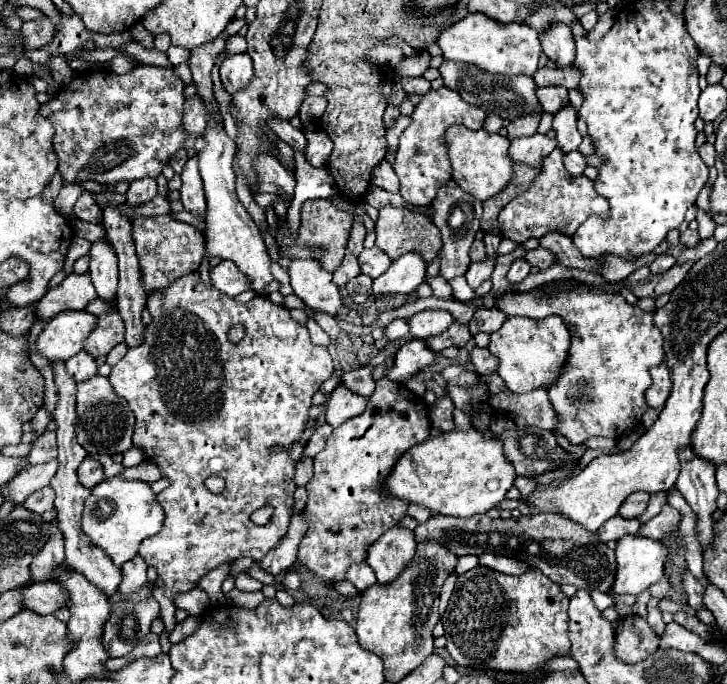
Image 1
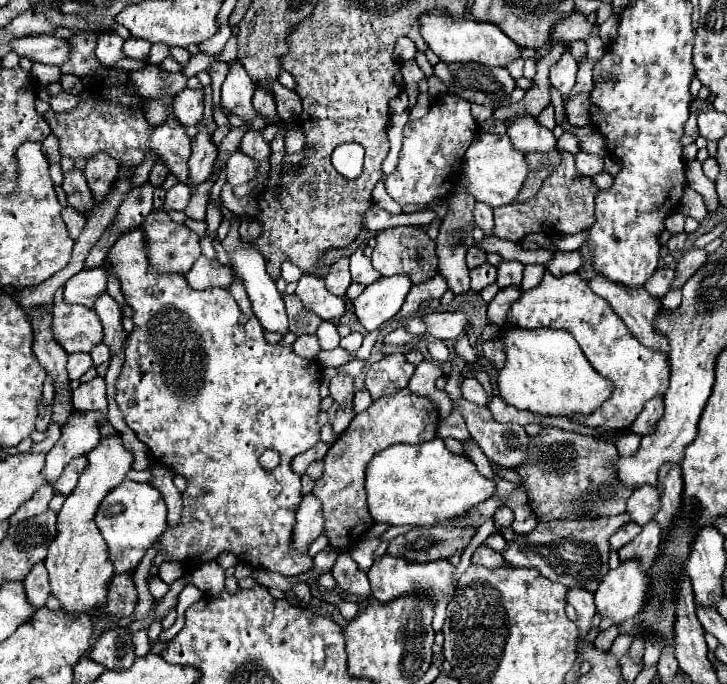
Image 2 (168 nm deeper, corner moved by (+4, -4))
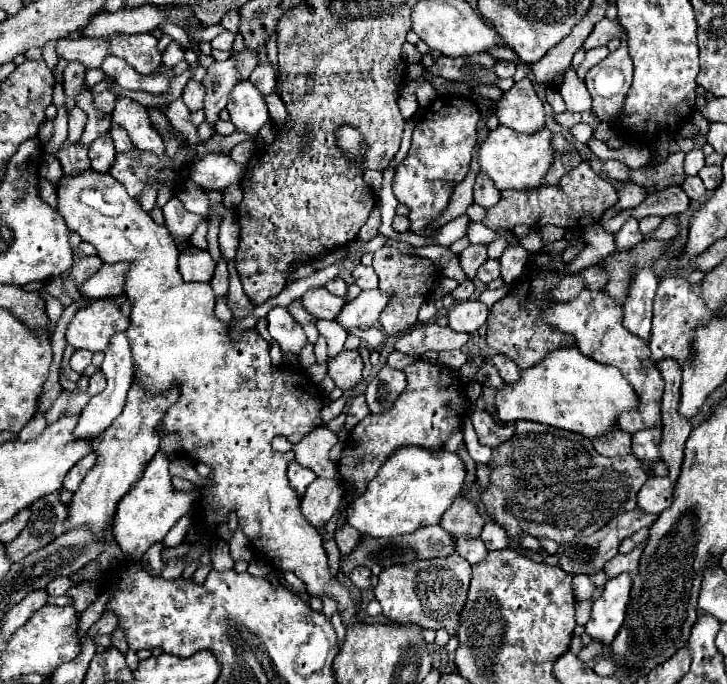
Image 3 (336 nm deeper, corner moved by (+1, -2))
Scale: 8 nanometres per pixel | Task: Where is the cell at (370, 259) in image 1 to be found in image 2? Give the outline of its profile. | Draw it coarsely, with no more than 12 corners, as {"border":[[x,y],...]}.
{"border":[[368,240],[350,256],[352,282],[364,286],[376,282],[380,274],[364,256]]}

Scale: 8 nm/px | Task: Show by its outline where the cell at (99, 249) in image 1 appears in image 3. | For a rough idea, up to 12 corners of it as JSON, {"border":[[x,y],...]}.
{"border":[[117,332],[101,364],[107,388],[83,408],[75,434],[99,436],[123,410],[133,356]]}

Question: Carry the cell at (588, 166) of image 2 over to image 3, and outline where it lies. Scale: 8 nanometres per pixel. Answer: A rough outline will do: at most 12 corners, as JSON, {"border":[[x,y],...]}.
{"border":[[617,160],[603,162],[603,172],[629,182],[629,166]]}

